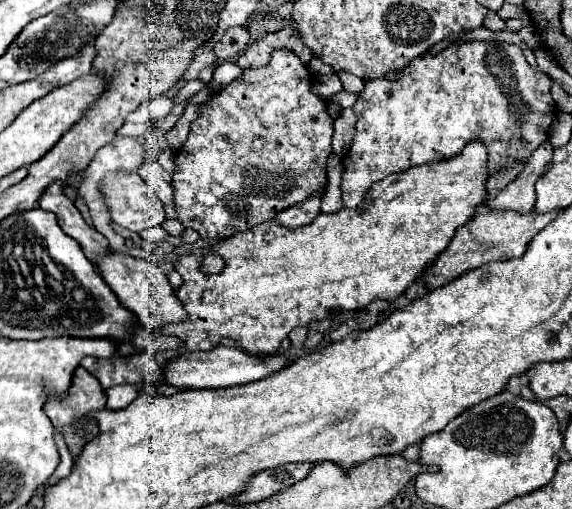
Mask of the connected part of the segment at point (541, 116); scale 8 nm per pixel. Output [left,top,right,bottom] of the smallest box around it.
[342,40,556,208]

